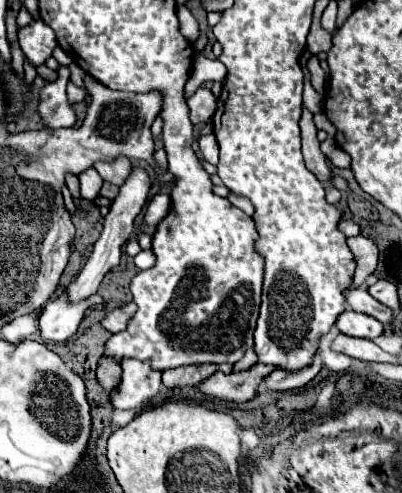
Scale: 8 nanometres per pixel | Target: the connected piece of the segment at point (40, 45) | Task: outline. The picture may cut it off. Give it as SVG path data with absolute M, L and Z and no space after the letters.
M35 20L29 26L19 28L17 40L19 40L19 46L21 46L23 54L31 60L33 66L43 64L51 56L53 48L57 46L53 30L41 20Z

